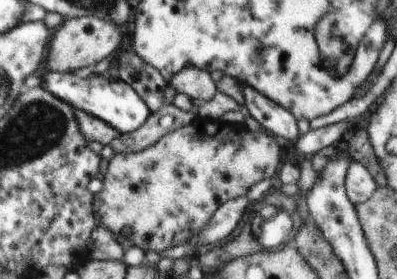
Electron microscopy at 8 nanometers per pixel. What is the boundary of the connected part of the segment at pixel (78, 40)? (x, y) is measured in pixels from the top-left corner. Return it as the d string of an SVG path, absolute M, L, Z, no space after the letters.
M69 17L60 23L53 31L49 42L49 55L46 58L45 68L48 71L72 73L78 69L92 68L92 64L106 58L118 44L120 44L120 30L113 22L100 17Z

